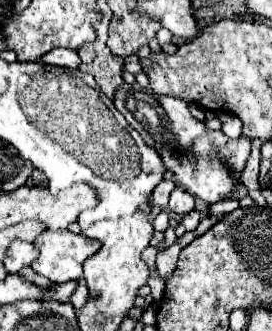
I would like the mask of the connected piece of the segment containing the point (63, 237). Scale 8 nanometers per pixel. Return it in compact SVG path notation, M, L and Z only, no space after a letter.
M47 229L39 235L35 247L41 255L33 261L33 271L55 283L67 283L83 279L83 261L95 255L101 245L83 235L73 235L71 231Z

